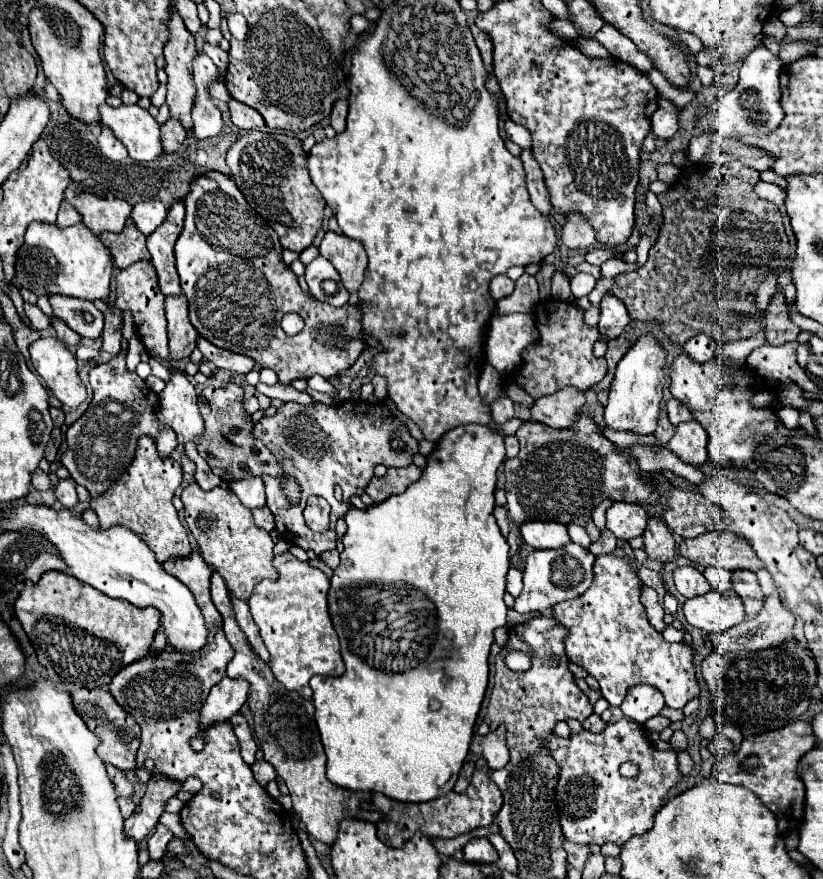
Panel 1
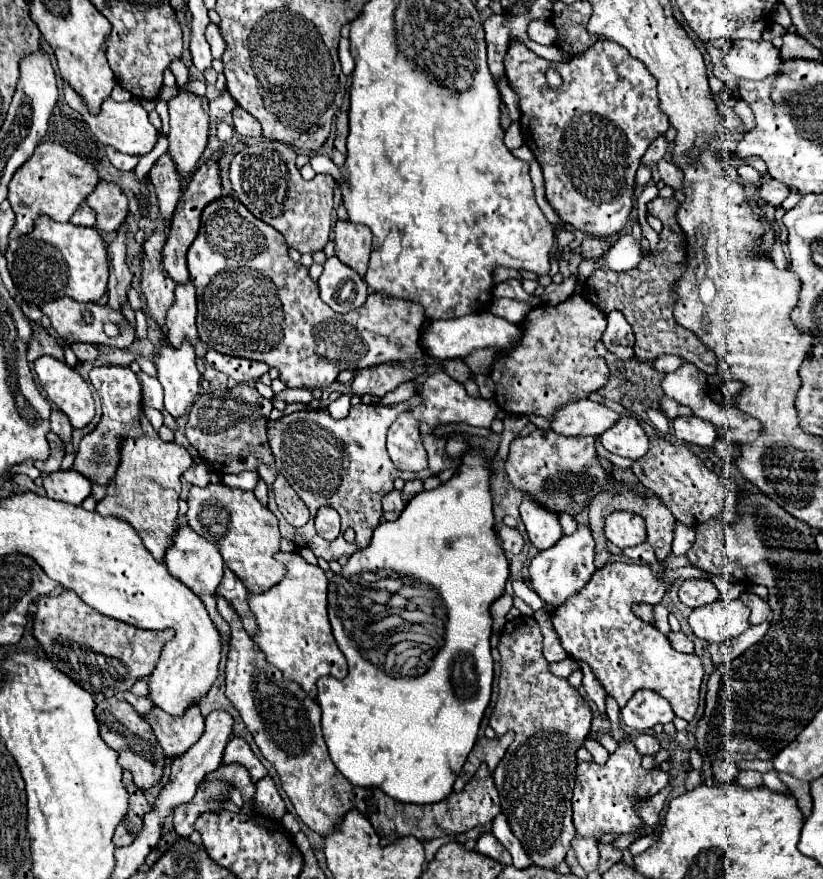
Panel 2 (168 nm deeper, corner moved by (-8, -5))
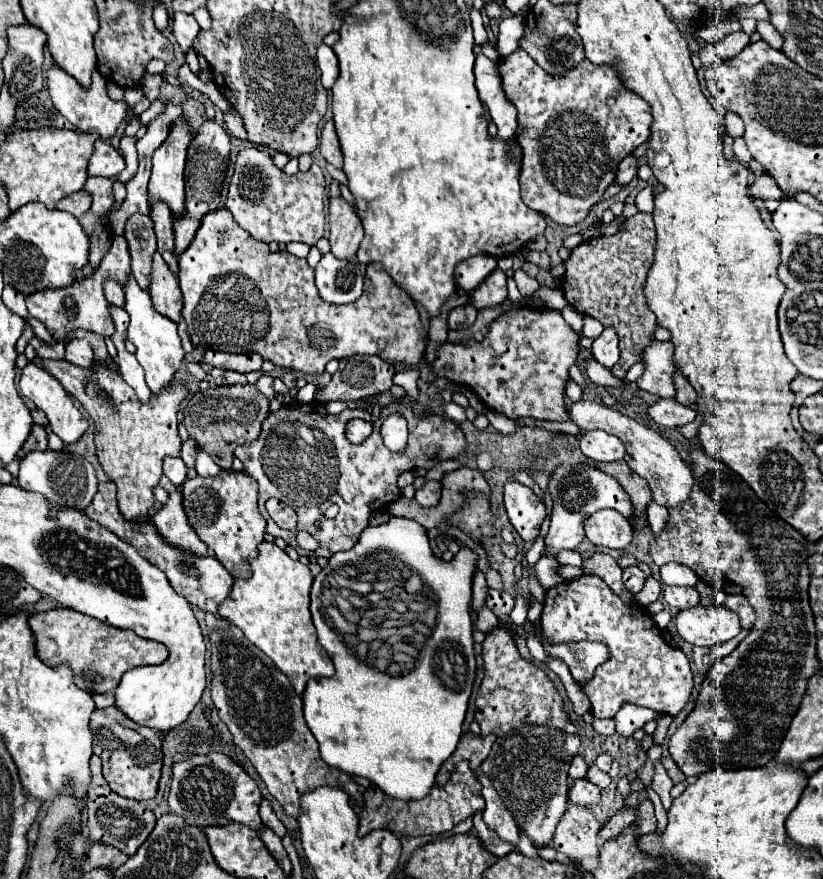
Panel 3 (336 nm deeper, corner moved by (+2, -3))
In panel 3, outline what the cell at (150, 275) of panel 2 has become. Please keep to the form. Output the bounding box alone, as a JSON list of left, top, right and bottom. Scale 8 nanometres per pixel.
[124,215,156,291]

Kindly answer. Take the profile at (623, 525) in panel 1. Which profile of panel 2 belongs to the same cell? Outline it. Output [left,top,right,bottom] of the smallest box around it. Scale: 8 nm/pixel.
[604,511,646,547]

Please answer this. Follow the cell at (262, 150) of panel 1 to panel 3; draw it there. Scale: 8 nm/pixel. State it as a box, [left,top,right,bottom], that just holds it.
[226,147,324,245]

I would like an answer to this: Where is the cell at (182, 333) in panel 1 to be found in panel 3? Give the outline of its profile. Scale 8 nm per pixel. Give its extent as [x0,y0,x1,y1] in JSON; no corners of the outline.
[150,251,182,323]

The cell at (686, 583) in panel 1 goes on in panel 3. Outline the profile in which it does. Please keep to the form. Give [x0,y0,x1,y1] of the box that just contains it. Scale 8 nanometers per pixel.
[664,587,700,609]

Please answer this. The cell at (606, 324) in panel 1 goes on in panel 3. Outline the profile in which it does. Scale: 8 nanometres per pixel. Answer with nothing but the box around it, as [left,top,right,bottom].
[590,327,620,369]

